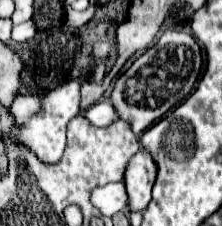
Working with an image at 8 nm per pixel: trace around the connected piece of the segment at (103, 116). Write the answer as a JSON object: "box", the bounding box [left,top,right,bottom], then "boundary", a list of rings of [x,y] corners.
{"box":[82,99,120,127],"boundary":[[[108,99],[98,101],[96,105],[92,105],[92,107],[90,107],[88,111],[84,111],[82,115],[84,115],[86,119],[90,119],[90,123],[96,123],[98,127],[108,127],[108,125],[112,125],[114,121],[120,119],[116,107],[114,107],[112,101],[108,101]]]}

